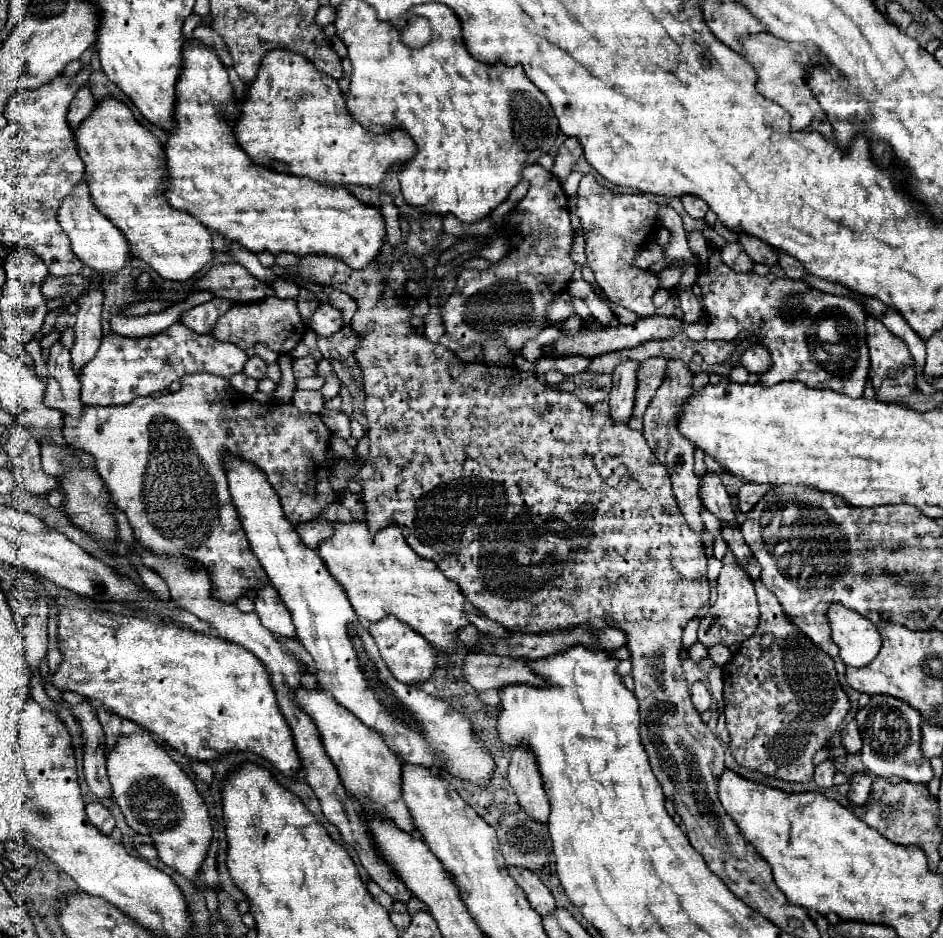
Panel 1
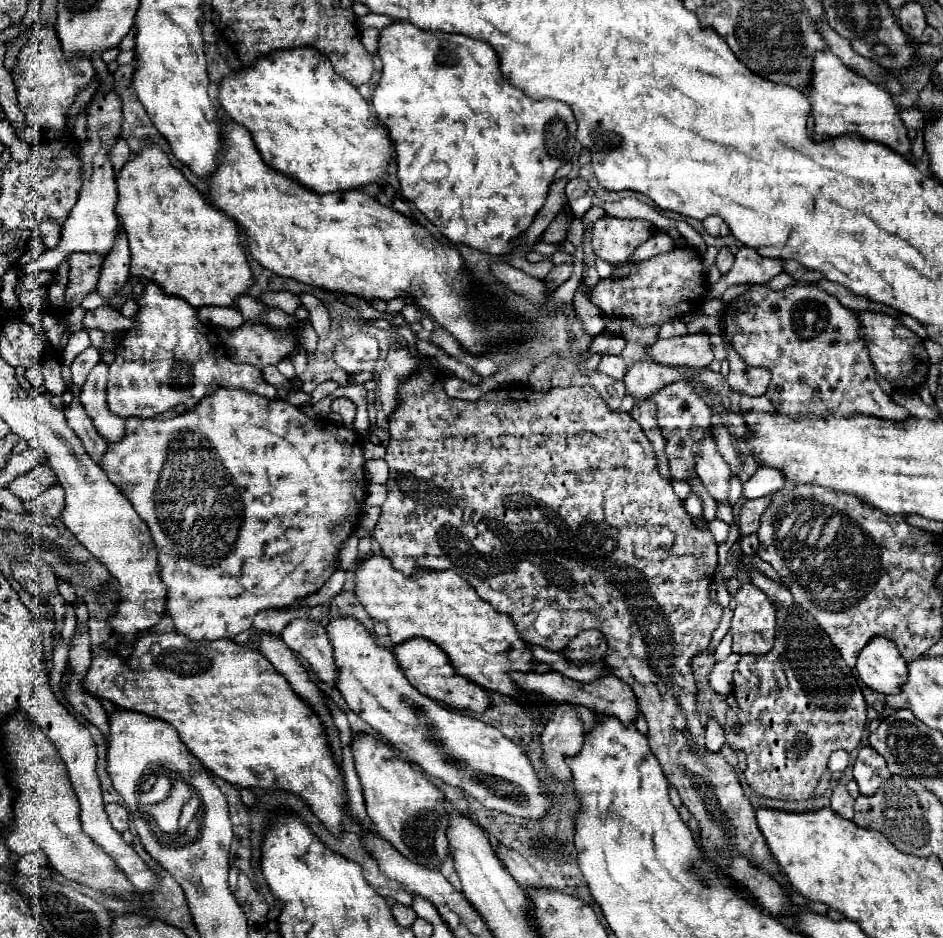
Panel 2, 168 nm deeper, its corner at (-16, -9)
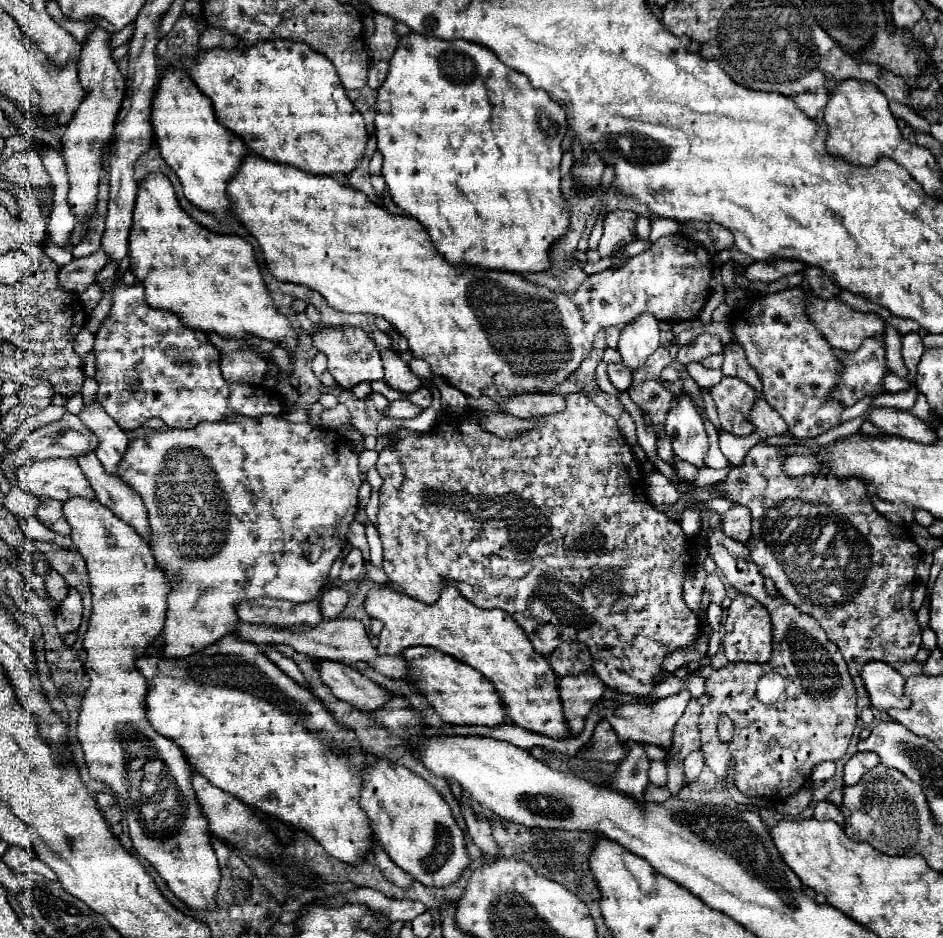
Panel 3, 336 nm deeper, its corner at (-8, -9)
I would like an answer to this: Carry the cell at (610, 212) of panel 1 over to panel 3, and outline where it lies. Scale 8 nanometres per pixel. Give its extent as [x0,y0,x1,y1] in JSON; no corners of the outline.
[598,211,636,257]

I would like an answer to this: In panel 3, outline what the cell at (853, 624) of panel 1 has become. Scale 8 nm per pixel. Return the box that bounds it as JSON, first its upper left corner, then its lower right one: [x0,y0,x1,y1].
[860,663,910,711]

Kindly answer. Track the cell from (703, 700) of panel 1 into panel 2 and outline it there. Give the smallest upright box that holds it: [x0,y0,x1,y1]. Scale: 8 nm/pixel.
[706,721,724,753]

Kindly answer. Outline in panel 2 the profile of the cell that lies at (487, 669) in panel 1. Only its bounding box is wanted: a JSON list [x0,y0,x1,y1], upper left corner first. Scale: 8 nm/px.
[512,671,638,725]

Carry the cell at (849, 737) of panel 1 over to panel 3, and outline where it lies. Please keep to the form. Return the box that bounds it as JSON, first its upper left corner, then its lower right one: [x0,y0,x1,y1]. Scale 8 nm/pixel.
[844,753,880,785]

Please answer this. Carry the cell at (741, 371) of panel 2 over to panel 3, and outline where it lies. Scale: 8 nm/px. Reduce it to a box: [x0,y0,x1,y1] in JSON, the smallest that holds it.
[712,377,754,437]

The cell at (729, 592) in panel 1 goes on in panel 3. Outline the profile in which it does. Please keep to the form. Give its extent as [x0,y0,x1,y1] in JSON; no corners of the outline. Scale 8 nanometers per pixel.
[722,593,772,663]

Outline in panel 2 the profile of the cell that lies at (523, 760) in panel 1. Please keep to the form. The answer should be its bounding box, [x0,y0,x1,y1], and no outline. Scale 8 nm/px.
[540,703,584,783]

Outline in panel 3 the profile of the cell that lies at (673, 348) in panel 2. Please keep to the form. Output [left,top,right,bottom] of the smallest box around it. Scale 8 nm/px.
[676,333,724,365]

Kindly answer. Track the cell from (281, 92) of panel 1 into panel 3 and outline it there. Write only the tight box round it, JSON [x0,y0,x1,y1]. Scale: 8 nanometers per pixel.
[188,39,368,175]

